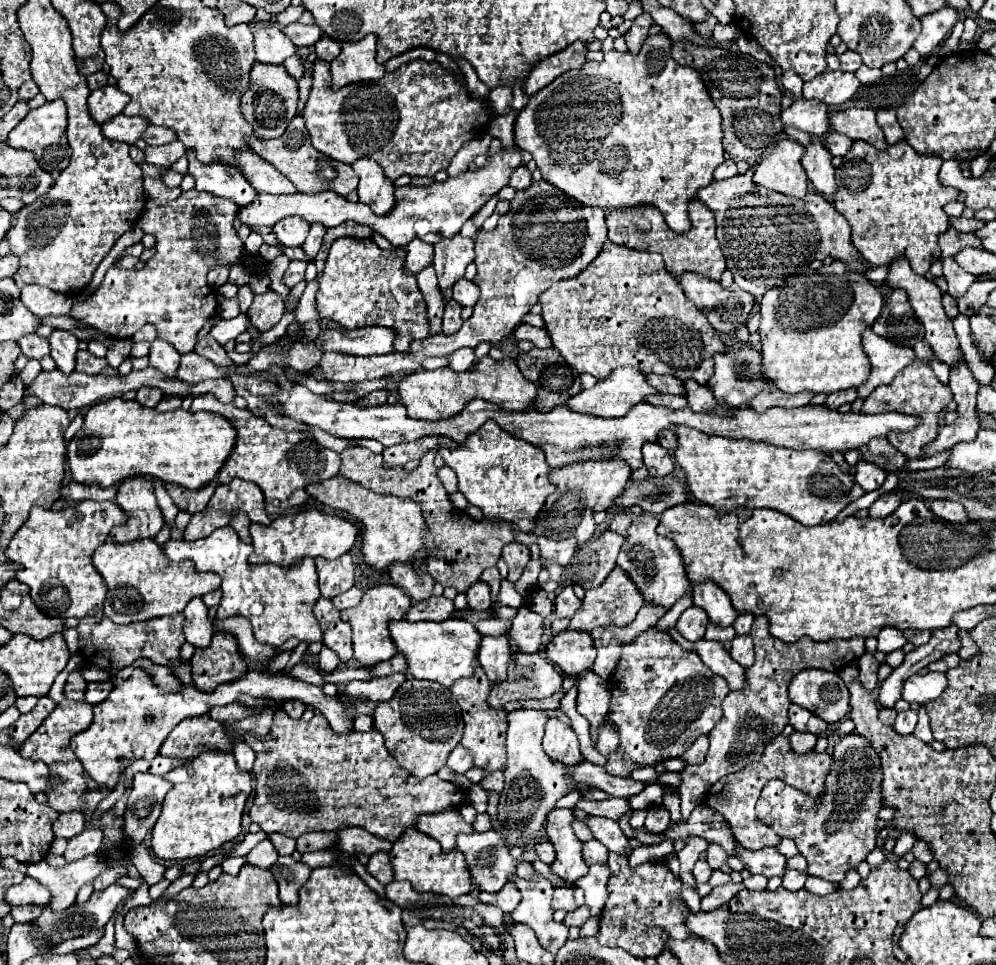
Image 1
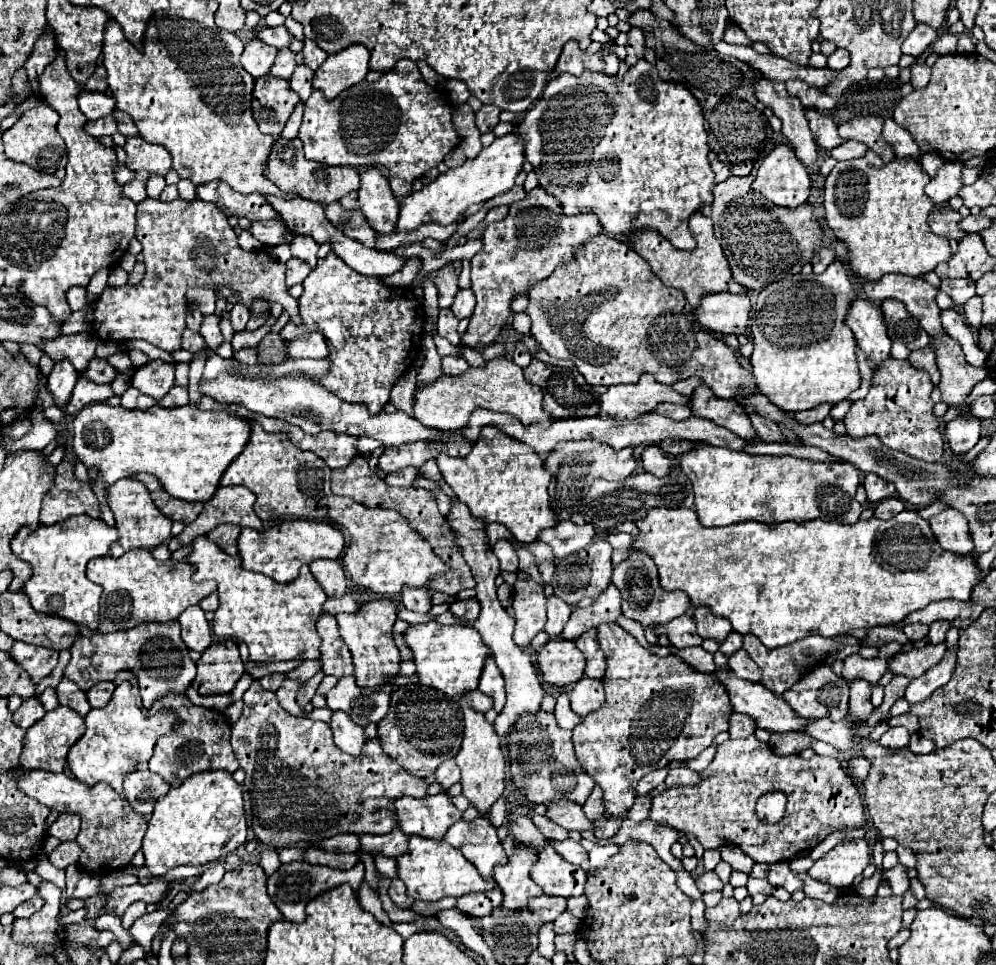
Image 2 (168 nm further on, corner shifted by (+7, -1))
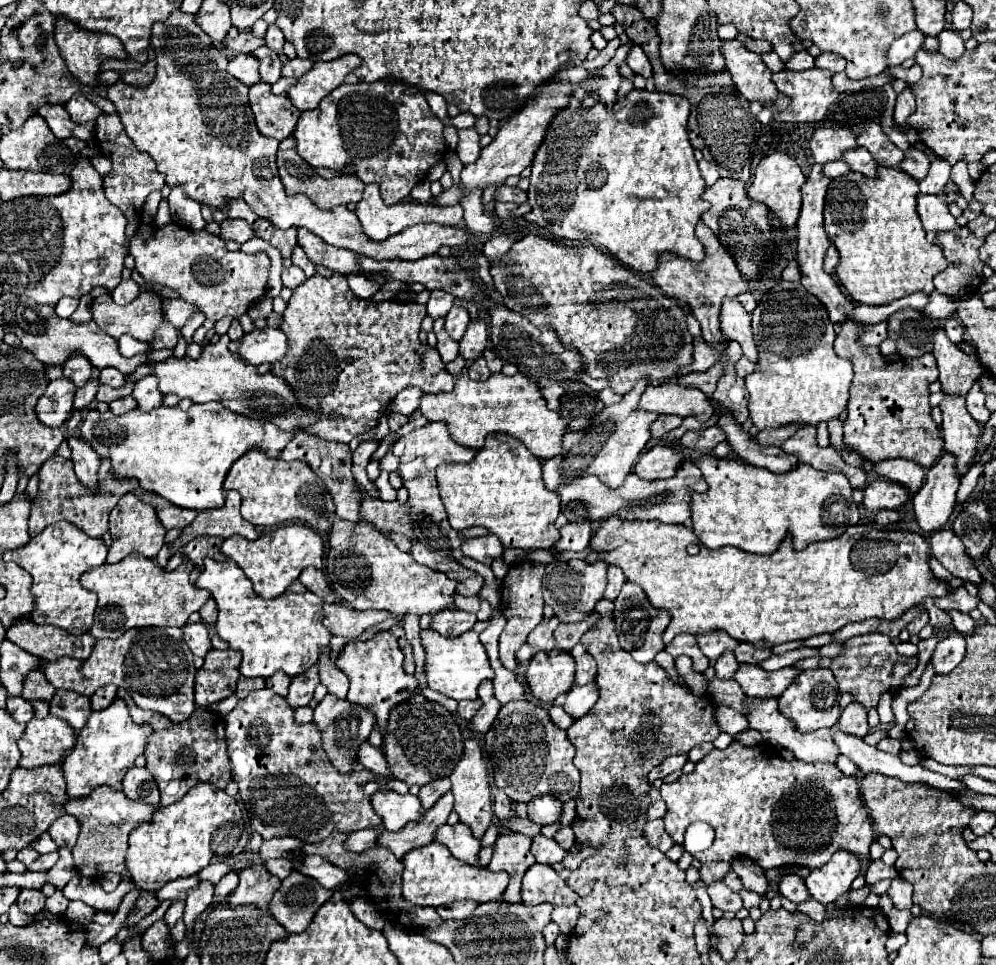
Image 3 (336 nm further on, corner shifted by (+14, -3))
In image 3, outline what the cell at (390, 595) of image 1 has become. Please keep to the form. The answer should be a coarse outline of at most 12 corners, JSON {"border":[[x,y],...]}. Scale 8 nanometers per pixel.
{"border":[[390,631],[348,641],[336,665],[346,699],[370,707],[386,731],[388,711],[418,685]]}

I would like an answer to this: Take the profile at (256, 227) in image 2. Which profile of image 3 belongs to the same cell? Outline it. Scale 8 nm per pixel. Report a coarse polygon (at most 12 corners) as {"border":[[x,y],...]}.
{"border":[[226,219],[220,237],[246,243],[256,237],[244,219]]}

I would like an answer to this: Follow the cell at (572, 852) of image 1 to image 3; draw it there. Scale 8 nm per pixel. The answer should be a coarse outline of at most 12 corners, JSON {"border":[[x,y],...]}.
{"border":[[534,863],[522,881],[526,905],[572,905],[578,895]]}

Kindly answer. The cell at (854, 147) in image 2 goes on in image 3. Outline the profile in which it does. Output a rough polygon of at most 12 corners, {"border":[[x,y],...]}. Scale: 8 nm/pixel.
{"border":[[854,147],[842,161],[864,175],[874,177],[878,163],[862,149]]}

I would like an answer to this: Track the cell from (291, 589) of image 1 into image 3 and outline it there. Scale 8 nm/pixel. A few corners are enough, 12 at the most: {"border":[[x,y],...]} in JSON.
{"border":[[234,561],[196,587],[244,677],[300,675],[330,643],[322,597],[294,581],[262,599]]}

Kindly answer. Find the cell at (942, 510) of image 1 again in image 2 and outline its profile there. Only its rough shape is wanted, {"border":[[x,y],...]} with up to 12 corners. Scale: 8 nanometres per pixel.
{"border":[[945,509],[929,523],[937,543],[961,557],[975,557],[967,521]]}

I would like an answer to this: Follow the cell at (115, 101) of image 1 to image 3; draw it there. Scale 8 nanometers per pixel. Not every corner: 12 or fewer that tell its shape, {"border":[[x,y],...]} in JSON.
{"border":[[82,93],[64,107],[74,123],[96,121],[102,115]]}

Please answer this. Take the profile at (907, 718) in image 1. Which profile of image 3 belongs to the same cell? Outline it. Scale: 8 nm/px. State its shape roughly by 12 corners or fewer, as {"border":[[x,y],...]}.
{"border":[[884,737],[876,745],[880,751],[898,755],[900,741]]}

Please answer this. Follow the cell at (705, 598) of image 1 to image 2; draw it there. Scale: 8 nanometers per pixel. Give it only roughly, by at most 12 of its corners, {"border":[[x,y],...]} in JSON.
{"border":[[695,609],[693,619],[703,639],[723,641],[729,621],[713,617],[709,609]]}

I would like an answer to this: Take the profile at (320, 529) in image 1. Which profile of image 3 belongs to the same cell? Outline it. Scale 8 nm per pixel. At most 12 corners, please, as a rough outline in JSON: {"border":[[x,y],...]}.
{"border":[[306,525],[256,541],[228,537],[220,551],[254,591],[282,595],[306,567],[322,569],[324,541]]}

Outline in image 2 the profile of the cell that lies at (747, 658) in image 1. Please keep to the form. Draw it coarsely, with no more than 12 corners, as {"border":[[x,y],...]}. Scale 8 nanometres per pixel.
{"border":[[743,649],[729,657],[739,679],[761,683],[761,669]]}

